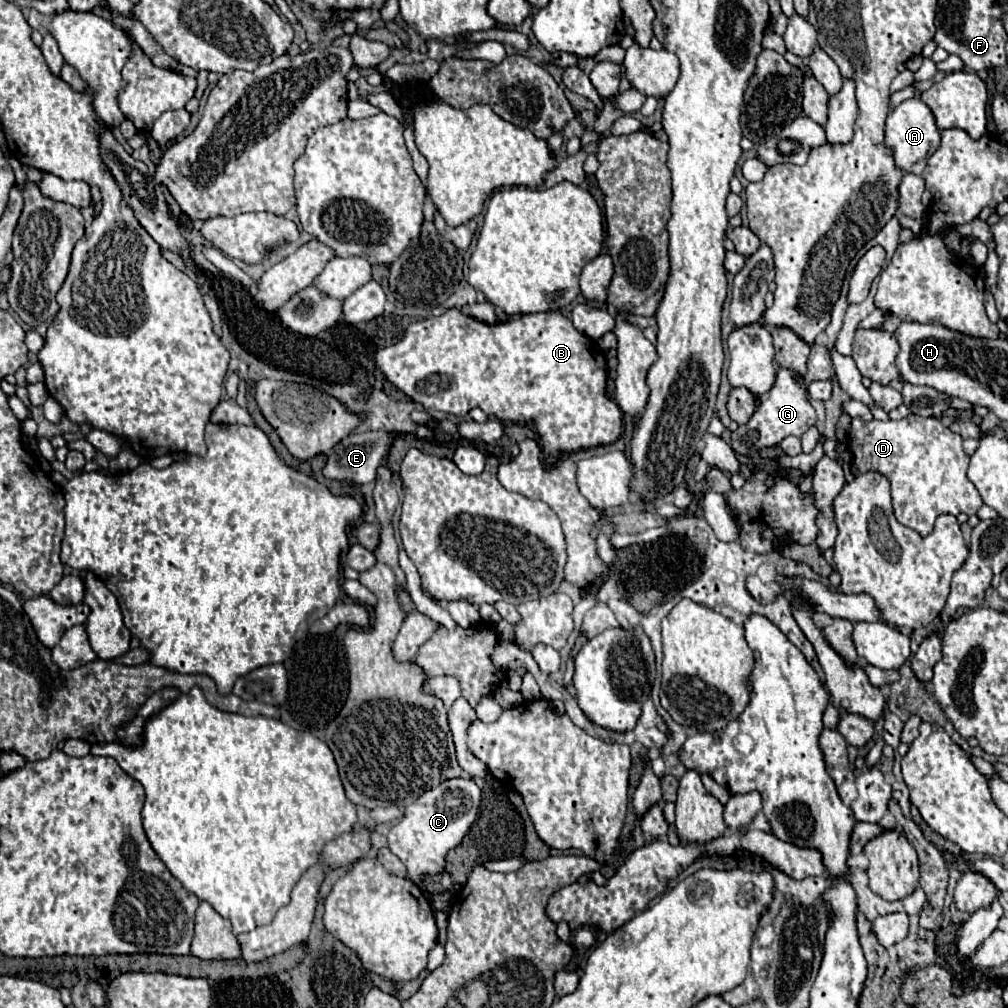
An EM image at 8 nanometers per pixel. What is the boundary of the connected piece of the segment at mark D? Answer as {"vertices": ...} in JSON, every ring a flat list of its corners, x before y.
{"vertices":[[909,415,899,421,865,421,853,417,849,449,859,473,879,471,891,483,891,503,901,525,927,537,939,515,975,515,983,505,979,491,967,479,969,455,963,451,961,435,953,433,939,419]]}

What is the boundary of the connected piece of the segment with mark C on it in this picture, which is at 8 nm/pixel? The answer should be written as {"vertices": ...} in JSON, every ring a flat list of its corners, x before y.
{"vertices":[[447,779,431,791,425,791,405,809,399,825,391,827,389,849,407,865,409,879,419,883,419,875,435,875,445,869,445,855,457,847,477,817,481,789,471,779]]}

